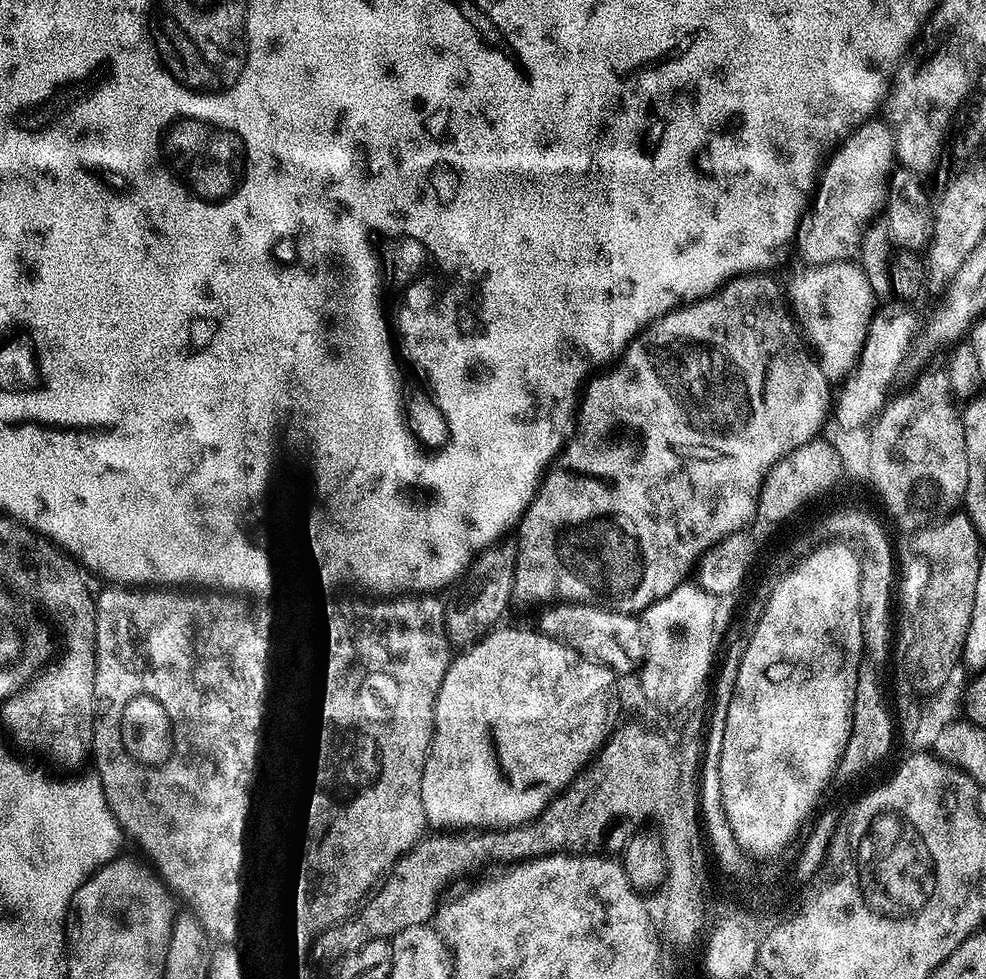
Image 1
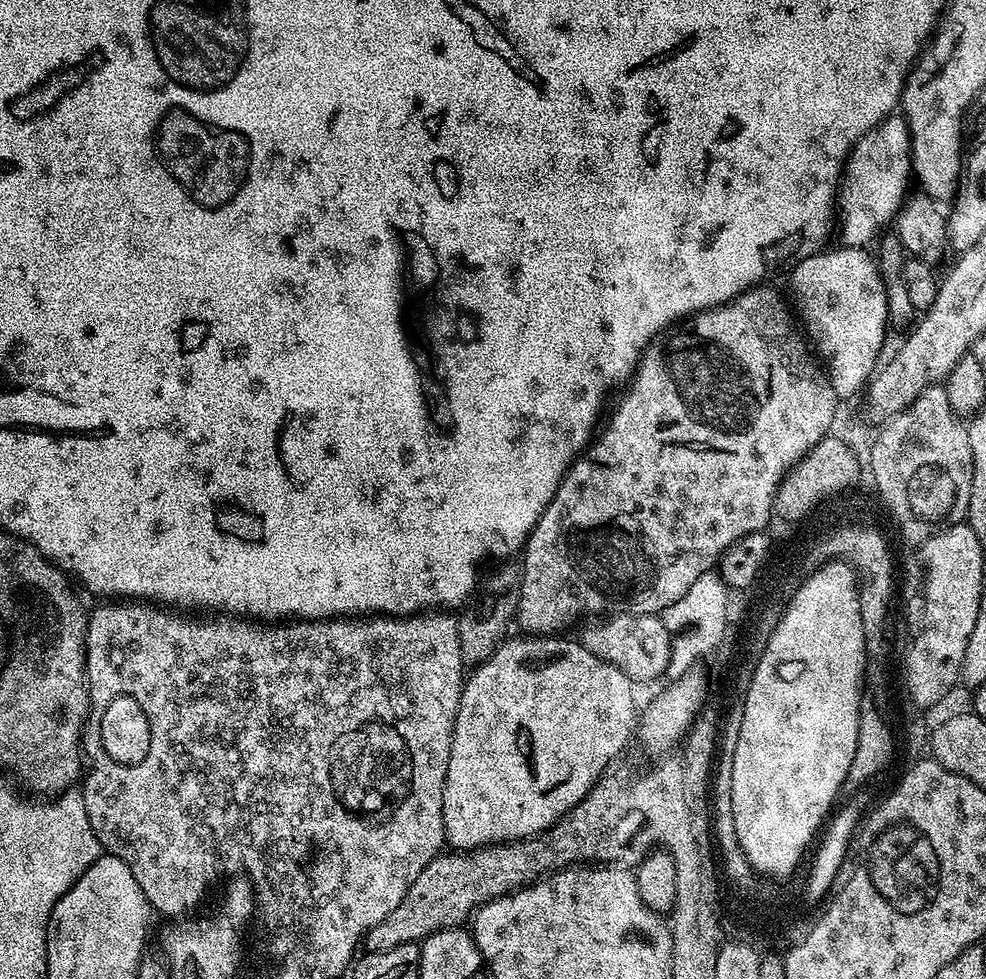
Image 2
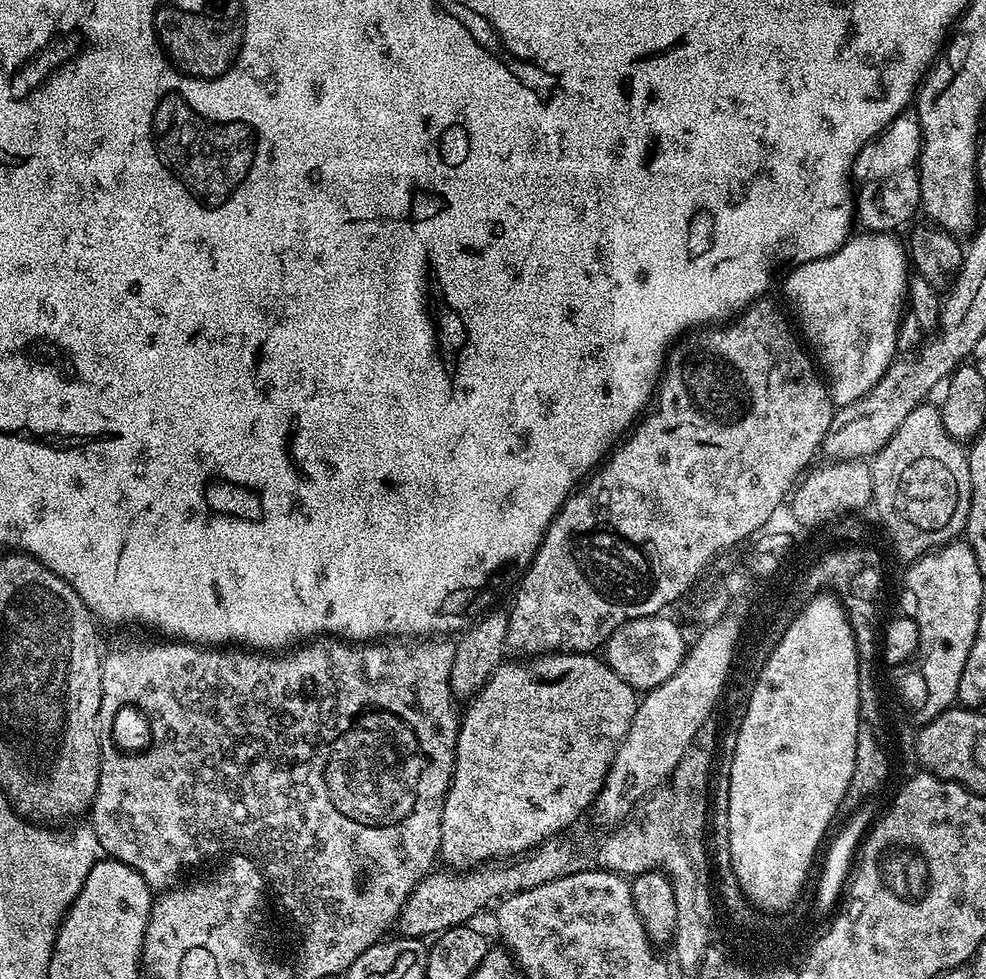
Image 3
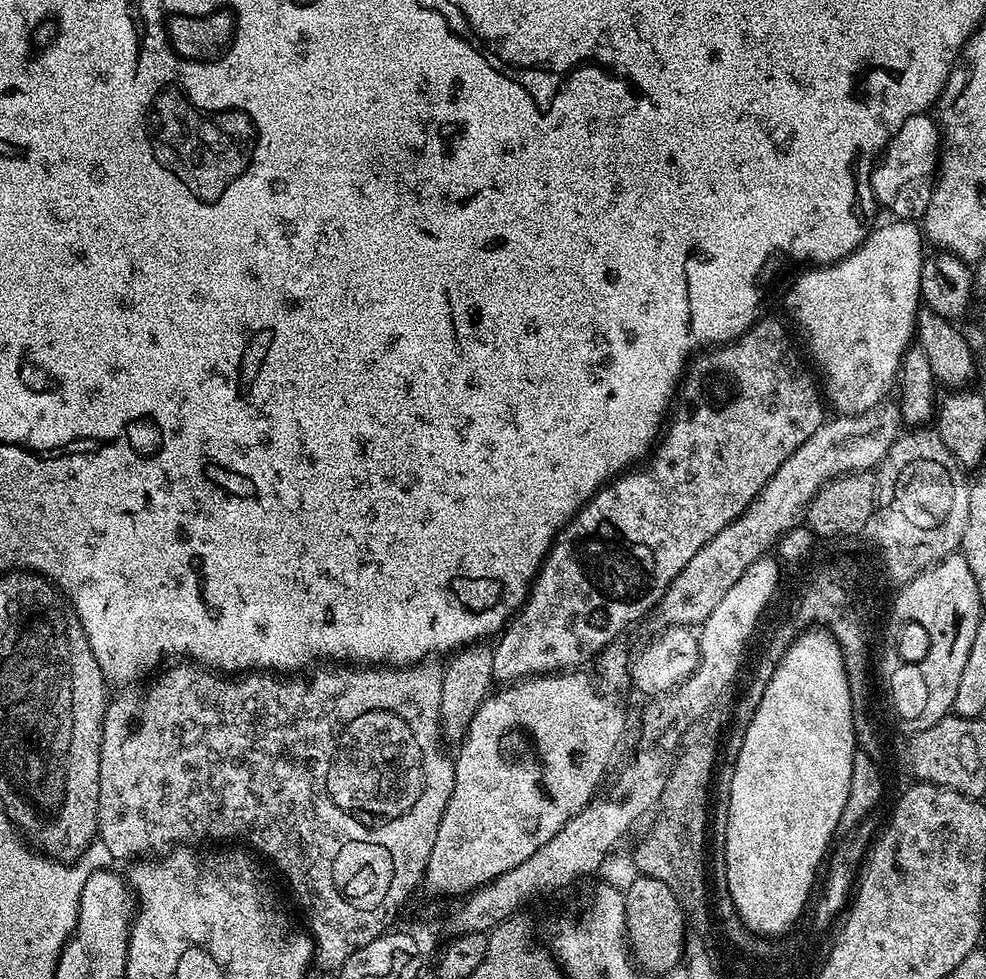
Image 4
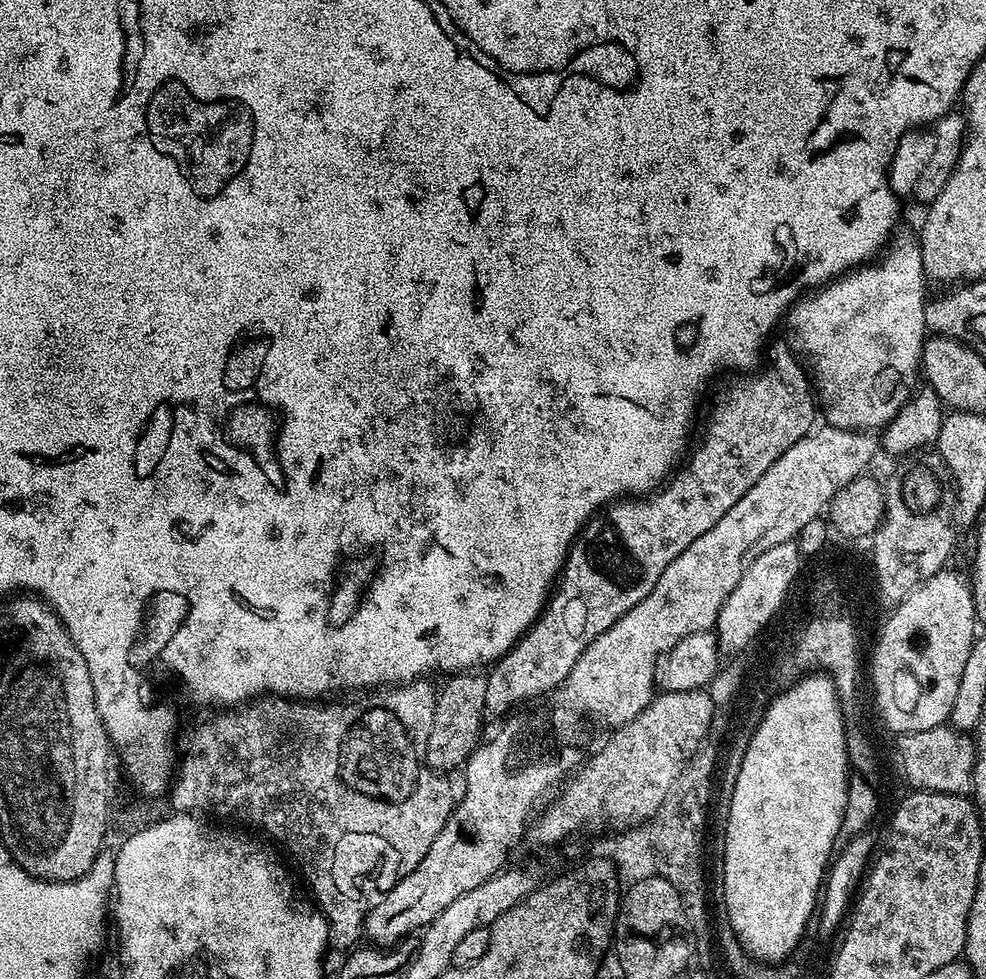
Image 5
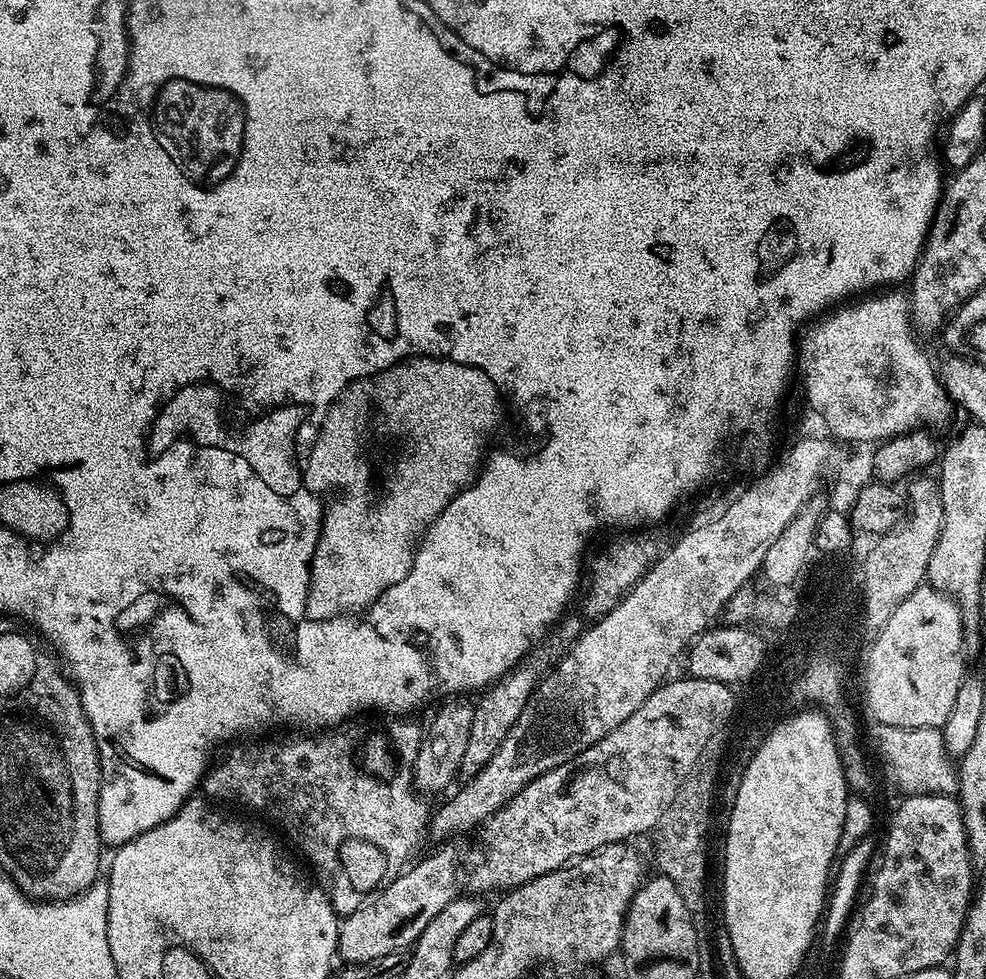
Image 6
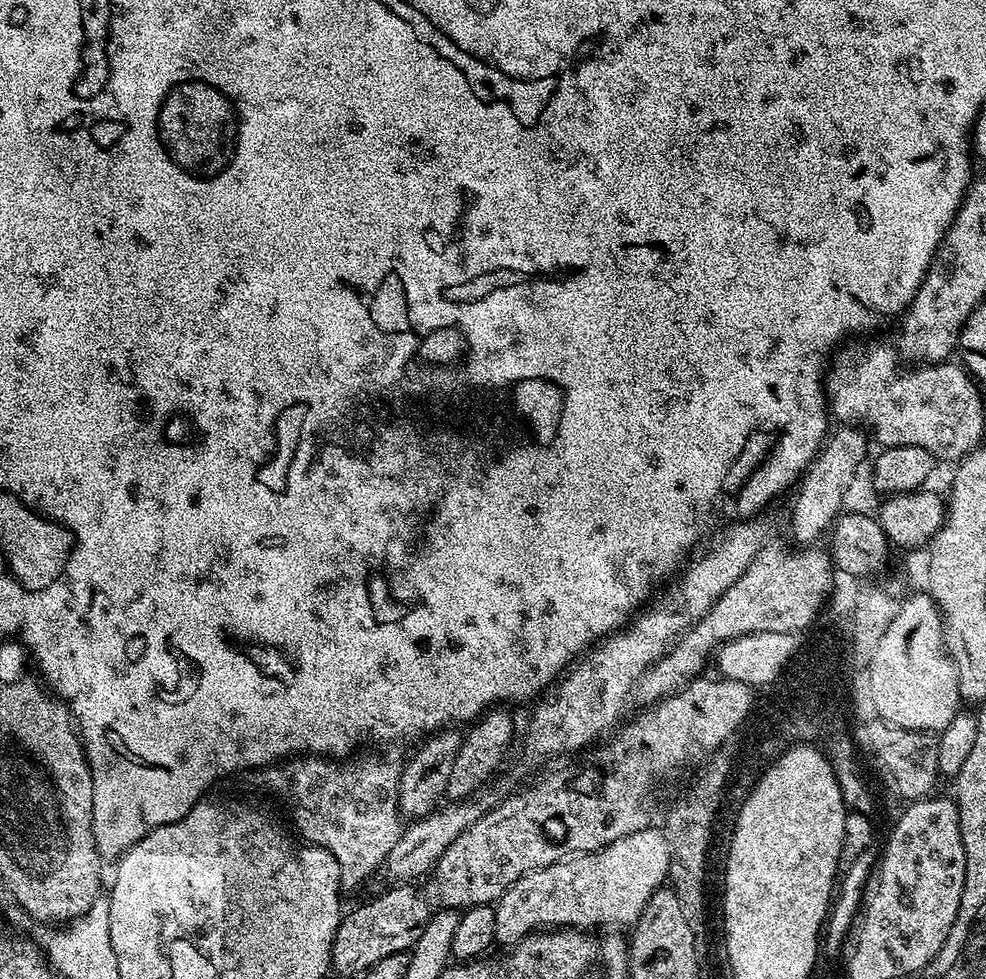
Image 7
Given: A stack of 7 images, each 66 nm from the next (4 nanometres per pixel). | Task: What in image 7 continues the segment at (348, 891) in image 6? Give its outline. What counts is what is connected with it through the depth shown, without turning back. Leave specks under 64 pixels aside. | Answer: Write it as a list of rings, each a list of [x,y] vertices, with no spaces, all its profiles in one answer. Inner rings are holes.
[[[304,754],[262,772],[265,786],[284,803],[293,826],[300,831],[299,839],[334,854],[345,889],[356,887],[383,865],[402,831],[400,807],[396,804],[401,765],[376,756],[359,756],[325,758]]]

